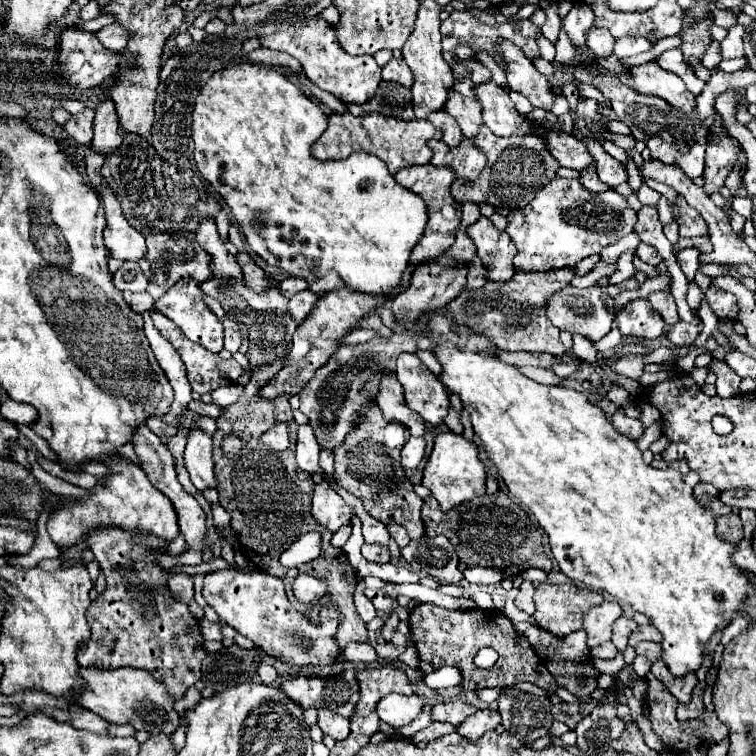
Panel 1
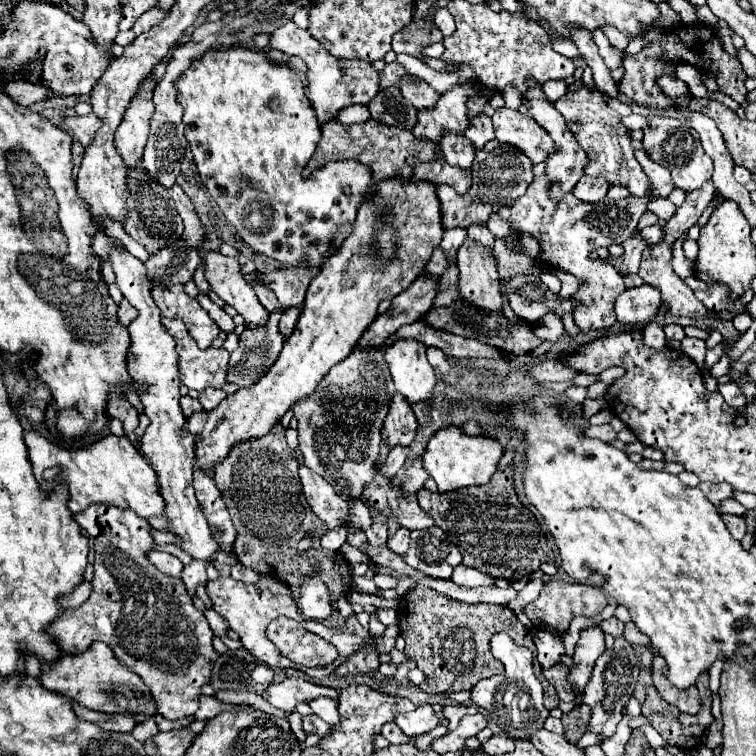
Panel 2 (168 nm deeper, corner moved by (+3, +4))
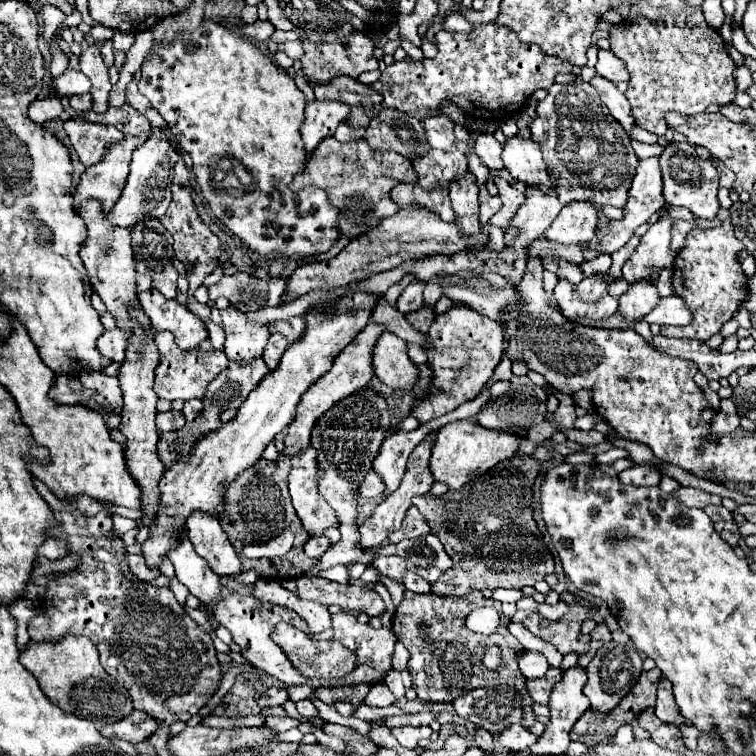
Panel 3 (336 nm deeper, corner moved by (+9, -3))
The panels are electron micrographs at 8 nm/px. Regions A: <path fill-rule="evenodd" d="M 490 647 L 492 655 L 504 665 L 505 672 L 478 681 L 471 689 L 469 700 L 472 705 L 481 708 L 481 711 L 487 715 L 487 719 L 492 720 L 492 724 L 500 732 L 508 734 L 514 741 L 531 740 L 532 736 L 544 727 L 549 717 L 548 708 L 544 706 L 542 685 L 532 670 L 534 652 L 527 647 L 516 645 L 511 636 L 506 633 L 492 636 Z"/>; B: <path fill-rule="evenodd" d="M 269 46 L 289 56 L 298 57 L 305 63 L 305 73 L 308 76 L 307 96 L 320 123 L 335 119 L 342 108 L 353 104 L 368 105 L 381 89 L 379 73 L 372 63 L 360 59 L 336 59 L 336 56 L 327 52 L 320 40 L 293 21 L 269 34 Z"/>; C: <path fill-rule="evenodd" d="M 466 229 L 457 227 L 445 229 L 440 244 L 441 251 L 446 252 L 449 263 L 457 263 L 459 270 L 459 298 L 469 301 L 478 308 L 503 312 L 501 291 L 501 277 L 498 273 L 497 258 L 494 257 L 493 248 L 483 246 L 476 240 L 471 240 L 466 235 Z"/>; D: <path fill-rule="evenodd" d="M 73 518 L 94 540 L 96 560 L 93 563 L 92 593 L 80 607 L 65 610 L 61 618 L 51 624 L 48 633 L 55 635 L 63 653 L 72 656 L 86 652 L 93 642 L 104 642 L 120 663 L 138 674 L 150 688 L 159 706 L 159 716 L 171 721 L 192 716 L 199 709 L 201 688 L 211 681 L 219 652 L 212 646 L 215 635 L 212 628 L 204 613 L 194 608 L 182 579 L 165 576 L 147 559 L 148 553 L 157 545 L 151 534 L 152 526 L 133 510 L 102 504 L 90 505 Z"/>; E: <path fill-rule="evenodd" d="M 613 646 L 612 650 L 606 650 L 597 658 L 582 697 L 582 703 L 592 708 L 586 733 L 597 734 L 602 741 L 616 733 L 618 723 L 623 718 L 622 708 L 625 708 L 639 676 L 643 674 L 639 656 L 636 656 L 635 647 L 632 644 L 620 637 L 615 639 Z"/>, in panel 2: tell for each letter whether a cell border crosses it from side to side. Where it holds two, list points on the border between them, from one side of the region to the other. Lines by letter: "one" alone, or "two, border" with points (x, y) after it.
A: one
B: one
C: two, border (467, 237), (457, 250), (457, 262)
D: one
E: one

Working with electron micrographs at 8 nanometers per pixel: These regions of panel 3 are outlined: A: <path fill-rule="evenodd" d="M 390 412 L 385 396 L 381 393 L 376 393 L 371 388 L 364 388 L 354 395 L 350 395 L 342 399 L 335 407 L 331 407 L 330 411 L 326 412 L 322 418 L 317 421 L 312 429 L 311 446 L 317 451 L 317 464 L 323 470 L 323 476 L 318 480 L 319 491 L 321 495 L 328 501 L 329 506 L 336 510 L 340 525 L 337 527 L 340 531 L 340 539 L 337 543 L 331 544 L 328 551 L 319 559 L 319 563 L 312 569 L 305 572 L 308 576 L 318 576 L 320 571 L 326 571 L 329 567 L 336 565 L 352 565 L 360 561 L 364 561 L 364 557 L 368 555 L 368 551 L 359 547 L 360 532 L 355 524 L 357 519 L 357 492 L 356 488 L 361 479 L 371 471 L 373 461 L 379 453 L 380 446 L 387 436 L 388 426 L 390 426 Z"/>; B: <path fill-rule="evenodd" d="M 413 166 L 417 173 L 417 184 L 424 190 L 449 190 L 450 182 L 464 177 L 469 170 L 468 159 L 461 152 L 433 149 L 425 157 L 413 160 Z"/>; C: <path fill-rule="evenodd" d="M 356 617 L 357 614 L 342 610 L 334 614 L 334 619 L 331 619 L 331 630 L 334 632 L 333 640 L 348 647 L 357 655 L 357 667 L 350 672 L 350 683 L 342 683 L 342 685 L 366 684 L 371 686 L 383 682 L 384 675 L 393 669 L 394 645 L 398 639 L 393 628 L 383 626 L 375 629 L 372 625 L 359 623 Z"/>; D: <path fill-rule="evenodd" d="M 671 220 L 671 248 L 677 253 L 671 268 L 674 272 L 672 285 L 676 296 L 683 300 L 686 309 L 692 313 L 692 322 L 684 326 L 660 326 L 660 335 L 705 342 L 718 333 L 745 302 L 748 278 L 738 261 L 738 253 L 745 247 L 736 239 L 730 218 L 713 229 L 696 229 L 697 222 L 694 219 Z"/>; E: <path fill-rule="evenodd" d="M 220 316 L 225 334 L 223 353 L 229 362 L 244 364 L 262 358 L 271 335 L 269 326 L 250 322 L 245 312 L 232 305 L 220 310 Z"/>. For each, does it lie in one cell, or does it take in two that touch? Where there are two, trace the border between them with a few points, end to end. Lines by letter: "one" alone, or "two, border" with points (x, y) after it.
A: one
B: one
C: one
D: two, border (695, 228), (685, 236), (683, 245), (677, 253)
E: one

